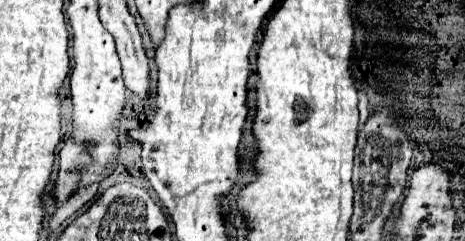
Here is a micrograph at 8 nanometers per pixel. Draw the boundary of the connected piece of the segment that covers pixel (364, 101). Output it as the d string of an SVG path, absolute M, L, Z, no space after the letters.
M358 91L359 130L369 117L368 99L365 92Z

